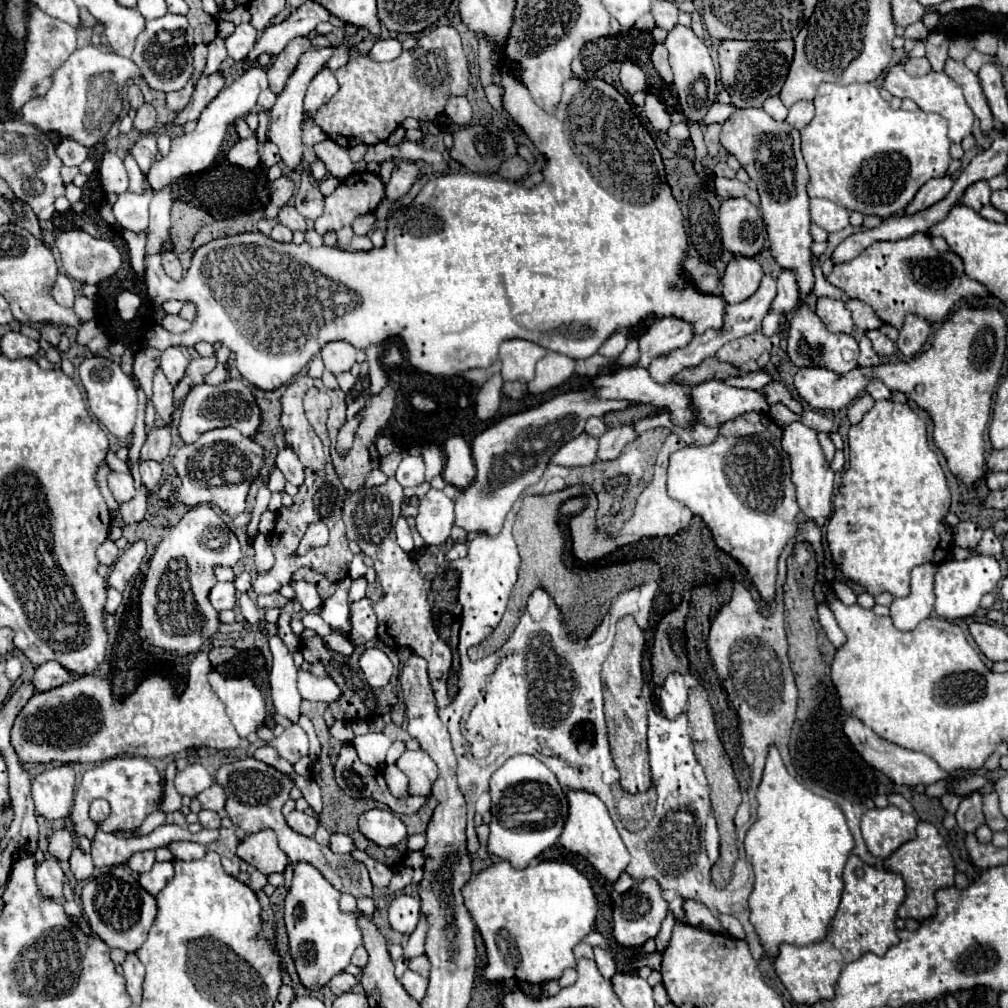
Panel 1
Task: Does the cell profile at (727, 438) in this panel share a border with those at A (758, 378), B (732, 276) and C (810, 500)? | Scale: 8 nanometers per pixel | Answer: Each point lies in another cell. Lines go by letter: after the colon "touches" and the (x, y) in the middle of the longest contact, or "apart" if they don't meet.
A: apart
B: apart
C: touches (791, 471)

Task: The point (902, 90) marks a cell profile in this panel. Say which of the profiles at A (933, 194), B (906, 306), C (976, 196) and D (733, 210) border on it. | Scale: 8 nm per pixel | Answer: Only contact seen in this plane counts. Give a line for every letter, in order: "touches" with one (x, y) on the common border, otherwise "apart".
A: apart
B: apart
C: apart
D: apart

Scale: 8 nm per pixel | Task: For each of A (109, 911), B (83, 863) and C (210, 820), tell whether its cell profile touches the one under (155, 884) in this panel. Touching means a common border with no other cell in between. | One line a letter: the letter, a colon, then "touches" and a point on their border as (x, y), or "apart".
A: touches (144, 888)
B: apart
C: apart

